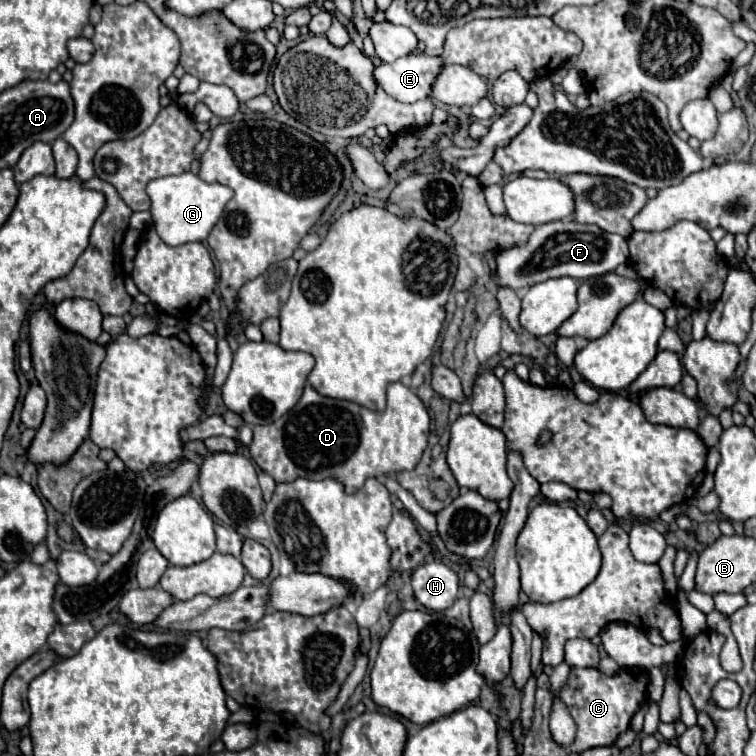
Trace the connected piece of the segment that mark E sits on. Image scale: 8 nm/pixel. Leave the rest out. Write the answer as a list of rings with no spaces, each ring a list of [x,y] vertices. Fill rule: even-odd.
[[[412,53],[408,57],[402,57],[394,63],[382,63],[376,67],[374,77],[376,83],[394,99],[402,101],[402,103],[414,103],[420,99],[426,99],[432,91],[432,83],[436,83],[436,75],[440,75],[444,67],[444,61],[440,57],[428,57],[424,53]]]

